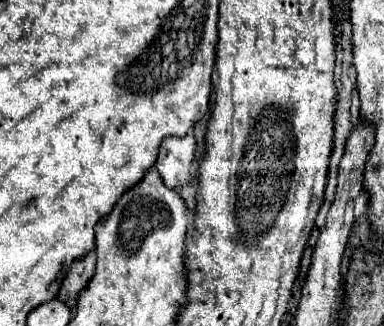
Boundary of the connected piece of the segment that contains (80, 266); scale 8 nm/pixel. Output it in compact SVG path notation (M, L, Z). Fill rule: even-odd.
M90 250L86 256L76 258L74 264L70 266L64 282L62 282L58 298L64 300L68 306L72 306L76 302L80 290L84 290L86 284L88 284L88 280L92 278L94 264L96 264L96 250Z

